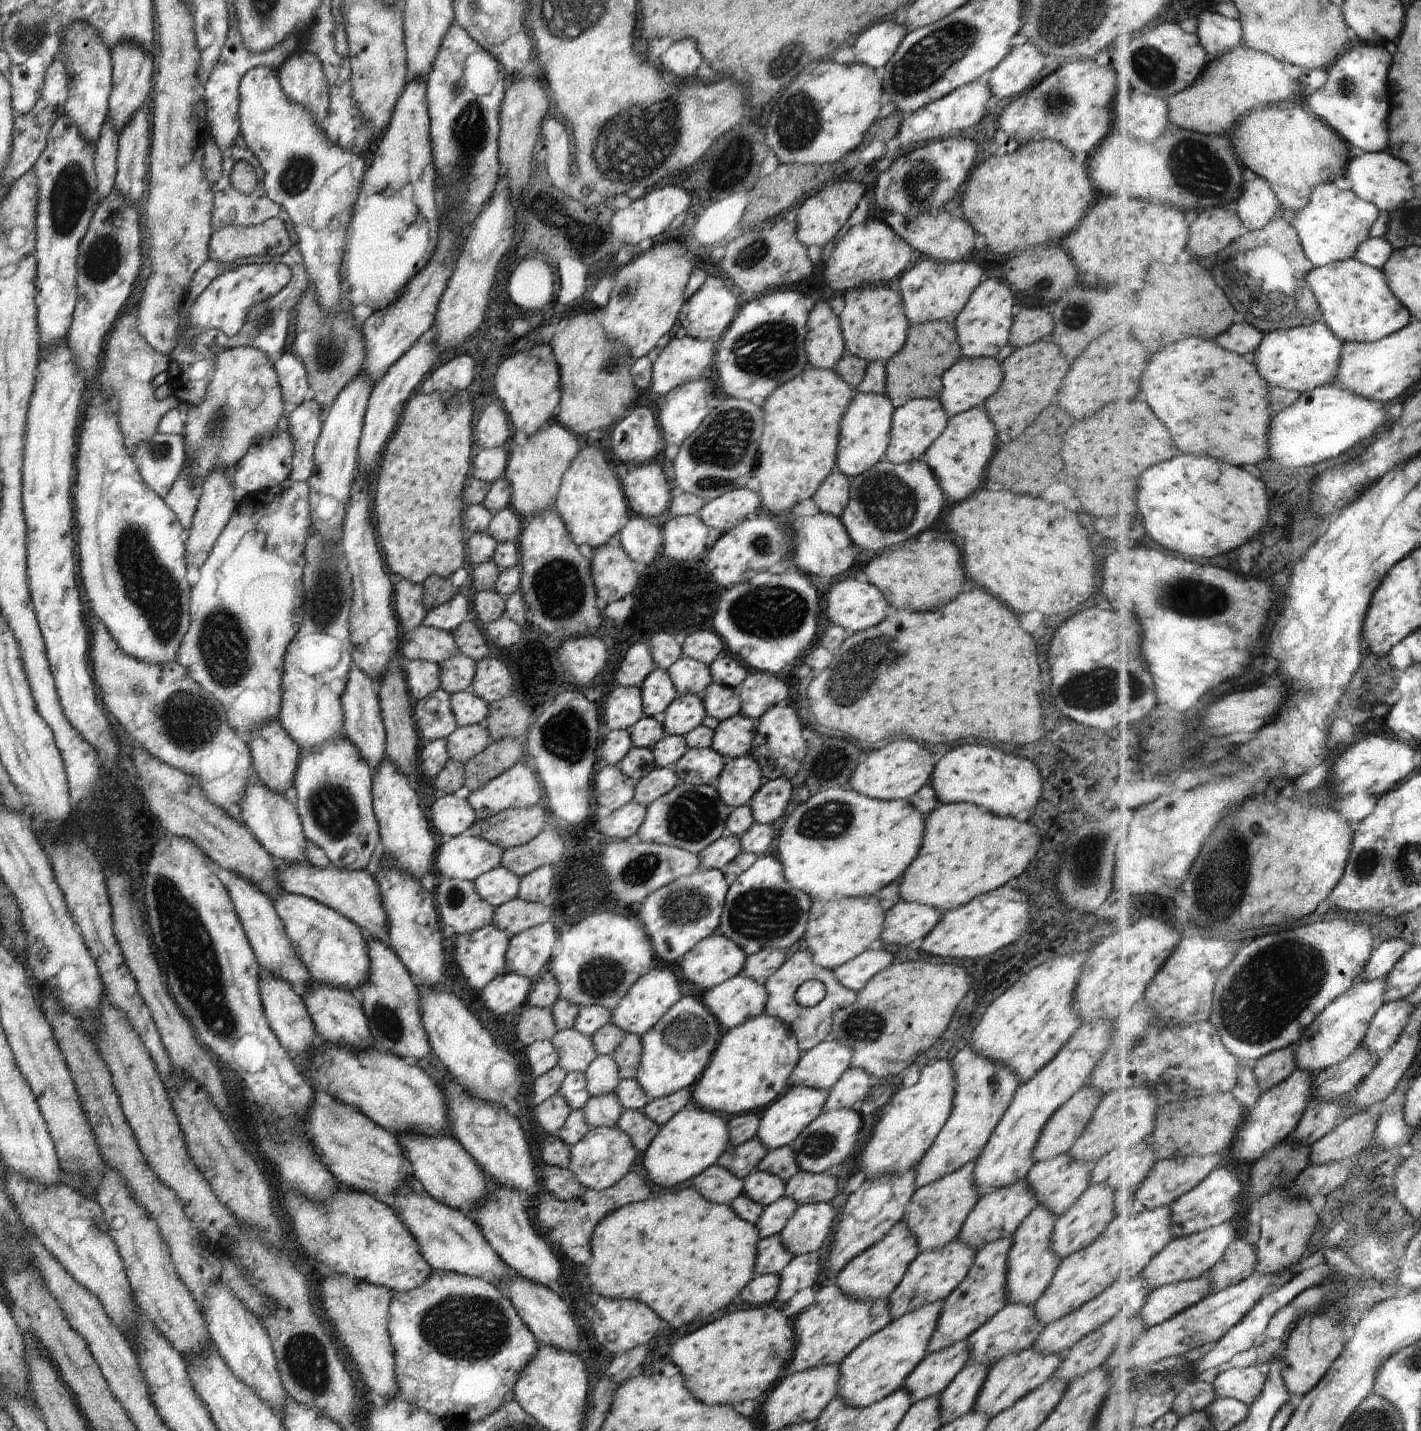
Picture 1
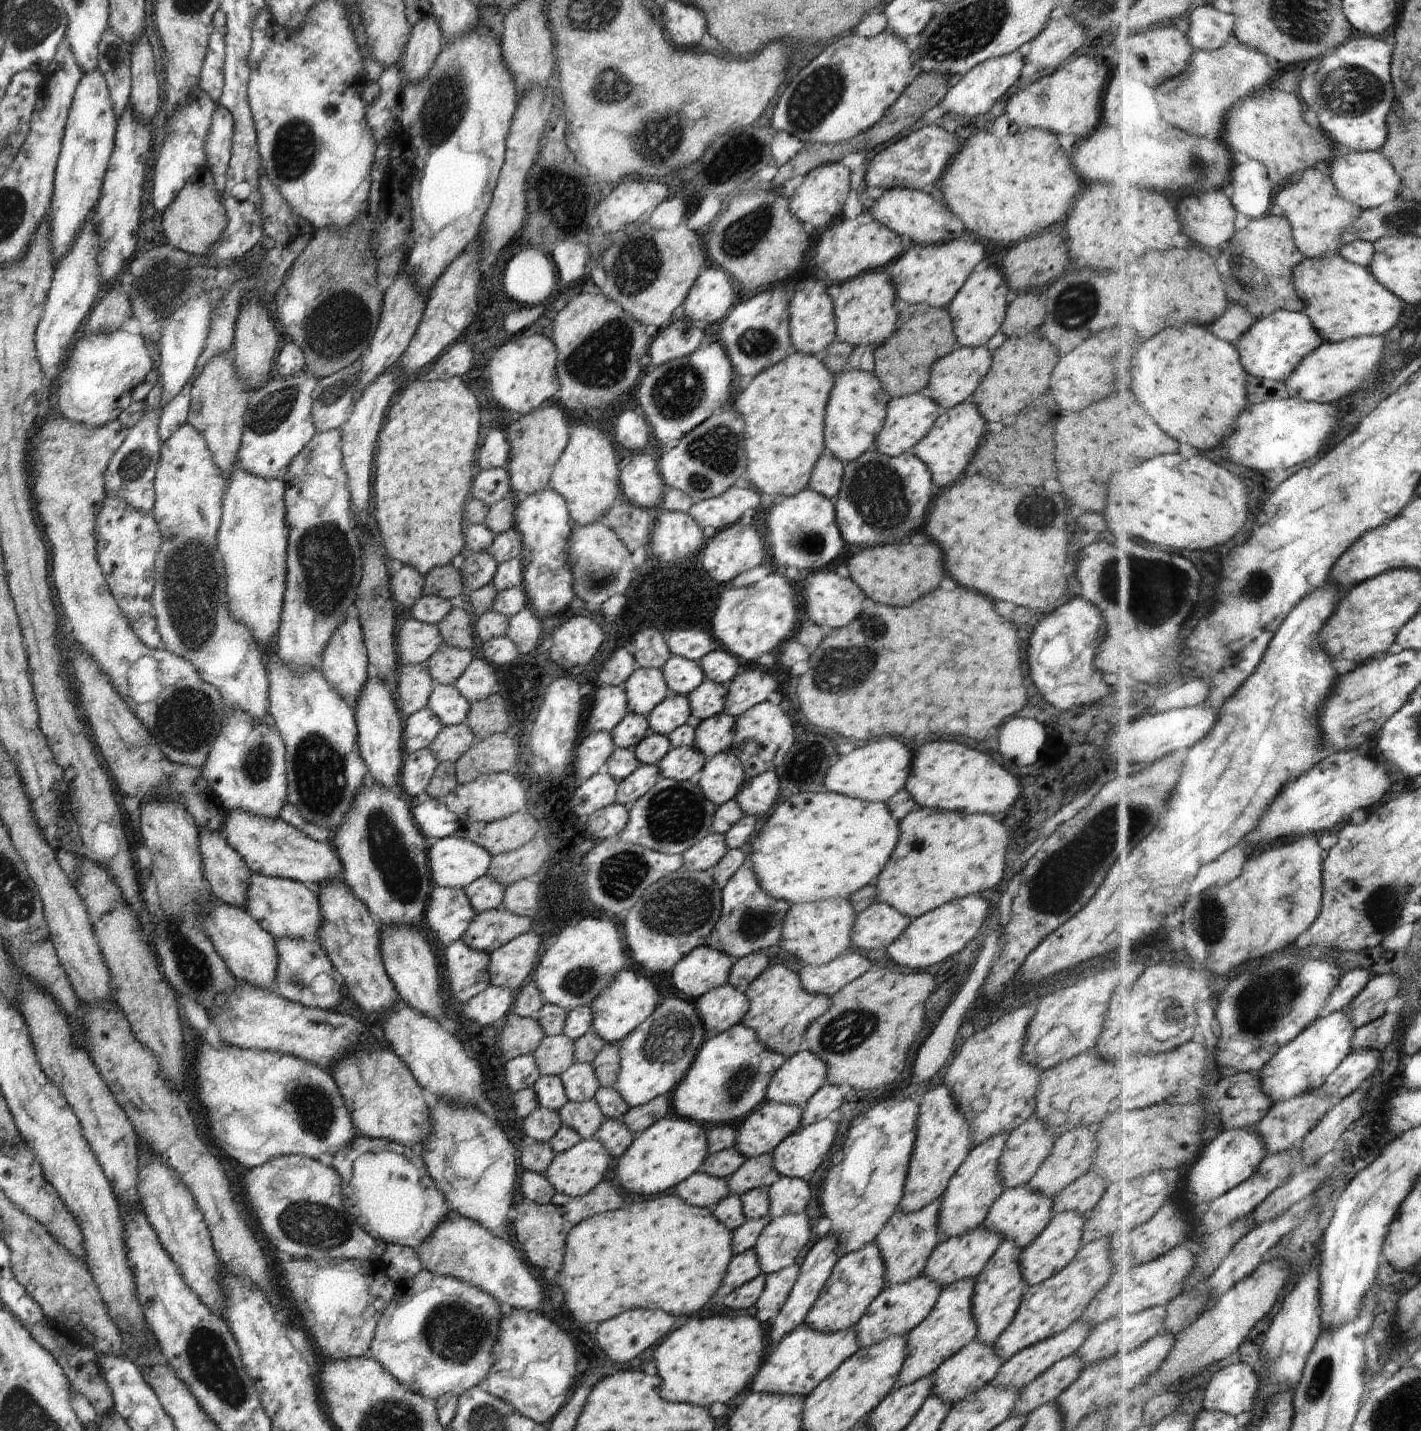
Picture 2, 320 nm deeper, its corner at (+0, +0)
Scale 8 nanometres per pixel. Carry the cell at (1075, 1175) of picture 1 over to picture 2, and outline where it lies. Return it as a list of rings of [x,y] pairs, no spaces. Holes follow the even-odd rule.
[[[1028,1185],[1004,1189],[989,1208],[982,1226],[997,1232],[1002,1240],[1010,1239],[1020,1248],[1028,1246],[1053,1220],[1053,1198],[1033,1191]]]

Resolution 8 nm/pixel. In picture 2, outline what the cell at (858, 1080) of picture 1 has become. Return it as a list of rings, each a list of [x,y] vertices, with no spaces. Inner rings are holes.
[[[826,1084],[808,1099],[802,1109],[800,1124],[802,1127],[814,1124],[827,1118],[830,1112],[839,1108],[844,1094],[840,1092],[837,1085]]]

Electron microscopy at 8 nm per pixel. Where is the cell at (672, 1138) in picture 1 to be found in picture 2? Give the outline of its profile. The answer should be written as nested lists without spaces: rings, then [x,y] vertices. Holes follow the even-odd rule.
[[[661,1118],[633,1136],[624,1154],[618,1157],[615,1175],[622,1188],[640,1196],[656,1196],[676,1186],[699,1170],[708,1156],[706,1129],[685,1118]]]

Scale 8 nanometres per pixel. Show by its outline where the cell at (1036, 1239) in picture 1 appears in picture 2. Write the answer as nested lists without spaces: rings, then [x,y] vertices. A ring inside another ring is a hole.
[[[1010,1239],[1002,1240],[992,1258],[988,1260],[985,1270],[974,1277],[971,1313],[977,1328],[975,1340],[979,1343],[992,1346],[1000,1333],[1008,1328],[1016,1316],[1026,1287],[1026,1282],[1020,1274],[1019,1256],[1021,1250],[1022,1248]]]

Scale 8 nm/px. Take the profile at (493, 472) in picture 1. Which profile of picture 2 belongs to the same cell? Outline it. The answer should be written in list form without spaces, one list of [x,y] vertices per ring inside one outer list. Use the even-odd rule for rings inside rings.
[[[506,468],[481,469],[473,478],[470,498],[482,501],[491,507],[512,494]]]

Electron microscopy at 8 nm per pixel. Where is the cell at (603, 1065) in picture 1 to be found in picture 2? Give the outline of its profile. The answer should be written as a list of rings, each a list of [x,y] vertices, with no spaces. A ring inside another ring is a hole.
[[[574,1063],[560,1076],[568,1100],[581,1103],[595,1097],[600,1088],[591,1063]]]

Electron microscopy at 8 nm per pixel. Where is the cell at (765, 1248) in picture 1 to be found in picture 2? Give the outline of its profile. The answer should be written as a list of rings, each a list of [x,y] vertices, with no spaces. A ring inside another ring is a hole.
[[[754,1249],[734,1255],[726,1267],[726,1272],[720,1286],[716,1289],[718,1294],[714,1298],[726,1296],[749,1280],[756,1278],[761,1273]]]

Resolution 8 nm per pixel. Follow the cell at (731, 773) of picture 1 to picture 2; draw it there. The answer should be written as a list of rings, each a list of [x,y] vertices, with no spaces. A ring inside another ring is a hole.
[[[726,750],[707,759],[706,764],[696,776],[695,782],[700,787],[702,794],[718,806],[735,798],[735,794],[746,783],[746,775],[738,758],[732,754],[732,751]]]

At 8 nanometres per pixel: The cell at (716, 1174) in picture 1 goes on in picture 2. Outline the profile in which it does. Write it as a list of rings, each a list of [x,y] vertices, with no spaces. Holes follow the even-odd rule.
[[[699,1170],[676,1185],[675,1193],[693,1207],[712,1208],[725,1196],[732,1194],[727,1180]]]

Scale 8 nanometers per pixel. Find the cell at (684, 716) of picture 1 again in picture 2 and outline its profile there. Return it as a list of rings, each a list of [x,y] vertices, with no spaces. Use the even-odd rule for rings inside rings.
[[[668,693],[647,715],[648,734],[667,735],[685,724],[691,715],[687,696]]]

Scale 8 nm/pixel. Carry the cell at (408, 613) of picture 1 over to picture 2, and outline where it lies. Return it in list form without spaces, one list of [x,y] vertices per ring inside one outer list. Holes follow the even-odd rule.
[[[413,566],[400,568],[391,576],[390,591],[397,604],[411,607],[423,595],[425,575],[421,575]]]

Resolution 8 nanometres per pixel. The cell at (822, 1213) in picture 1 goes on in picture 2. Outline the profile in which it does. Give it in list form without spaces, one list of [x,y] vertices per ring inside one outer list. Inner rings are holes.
[[[806,1212],[771,1218],[754,1248],[760,1270],[765,1276],[795,1264],[800,1250],[814,1237],[811,1223]]]

